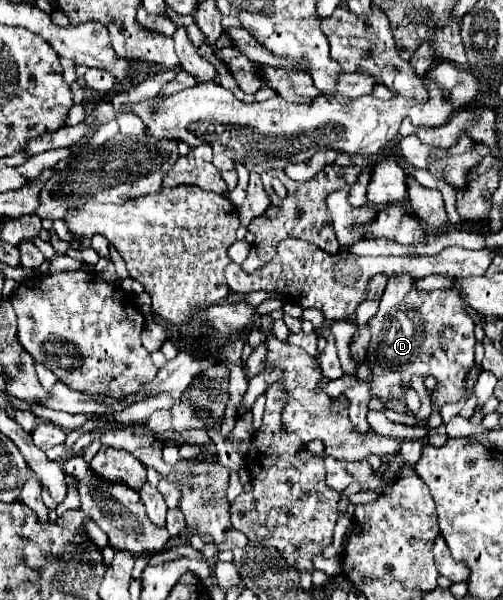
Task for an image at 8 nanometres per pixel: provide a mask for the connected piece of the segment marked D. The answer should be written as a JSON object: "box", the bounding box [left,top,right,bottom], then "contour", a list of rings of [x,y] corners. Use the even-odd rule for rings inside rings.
{"box":[366,275,474,409],"contour":[[[392,275],[384,289],[378,313],[368,321],[368,329],[372,331],[368,349],[366,349],[366,365],[370,369],[370,393],[376,395],[382,403],[392,399],[404,399],[404,391],[410,389],[412,375],[432,375],[436,377],[436,387],[430,393],[430,401],[434,409],[440,409],[444,403],[458,403],[464,395],[464,385],[468,371],[474,365],[474,323],[466,315],[460,295],[456,289],[440,289],[440,291],[420,291],[416,289],[416,279],[410,275]]]}

